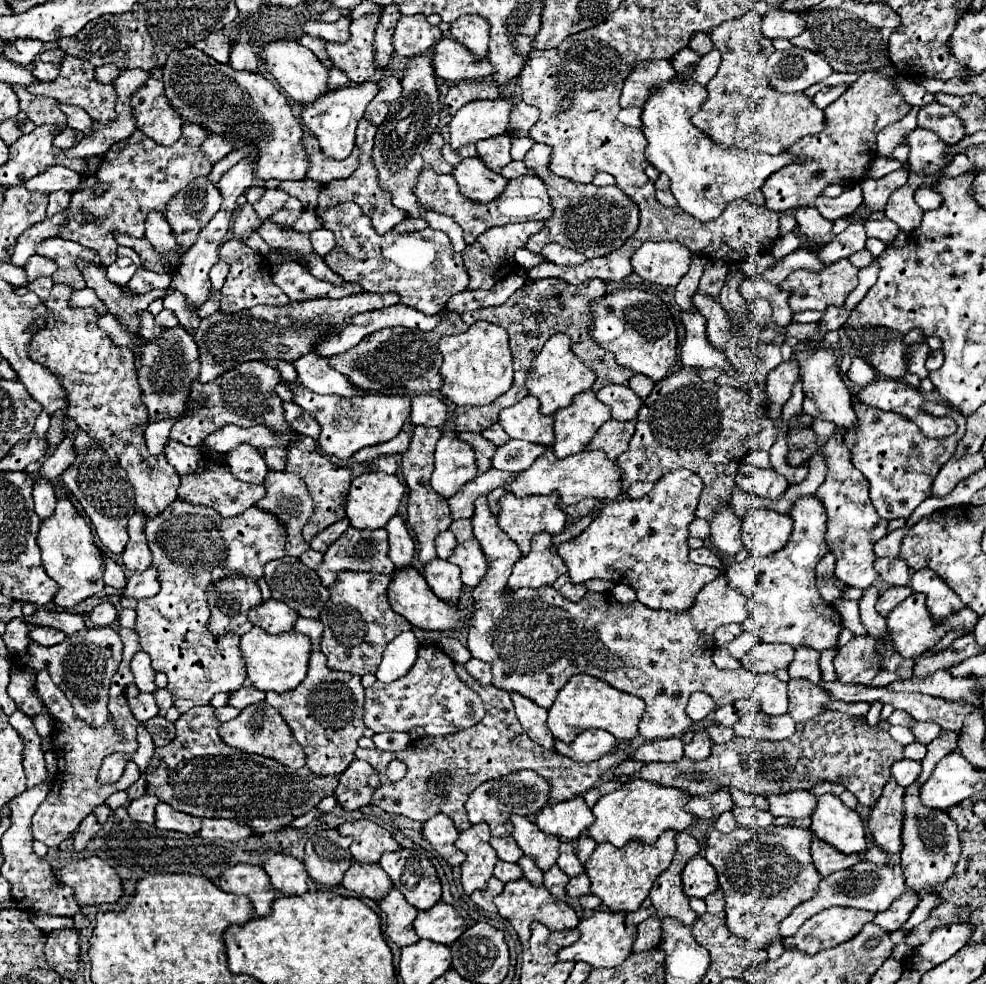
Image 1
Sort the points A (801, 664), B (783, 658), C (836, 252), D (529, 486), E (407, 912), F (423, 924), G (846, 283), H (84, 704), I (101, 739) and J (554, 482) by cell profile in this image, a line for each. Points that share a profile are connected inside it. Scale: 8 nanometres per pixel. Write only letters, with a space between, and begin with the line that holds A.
A
B
C
D J
E
F
G
H
I

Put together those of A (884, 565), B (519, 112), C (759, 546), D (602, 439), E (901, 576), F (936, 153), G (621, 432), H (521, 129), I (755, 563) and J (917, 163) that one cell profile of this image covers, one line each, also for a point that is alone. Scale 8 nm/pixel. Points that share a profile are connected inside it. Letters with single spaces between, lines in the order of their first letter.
A E
B H
C
D G
F J
I

